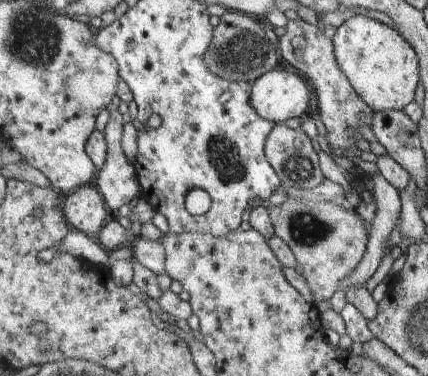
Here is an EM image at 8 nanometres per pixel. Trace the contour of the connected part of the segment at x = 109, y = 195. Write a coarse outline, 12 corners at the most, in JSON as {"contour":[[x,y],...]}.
{"contour":[[110,115],[104,132],[106,163],[94,184],[107,207],[139,199],[135,164],[121,147],[123,117]]}

